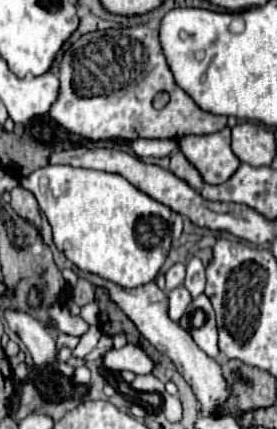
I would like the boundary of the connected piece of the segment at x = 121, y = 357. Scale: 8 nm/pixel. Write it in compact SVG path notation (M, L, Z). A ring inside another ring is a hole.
M126 344L124 348L116 350L112 348L106 356L104 356L104 364L110 370L130 370L136 376L138 374L152 374L156 368L156 362L136 344Z

